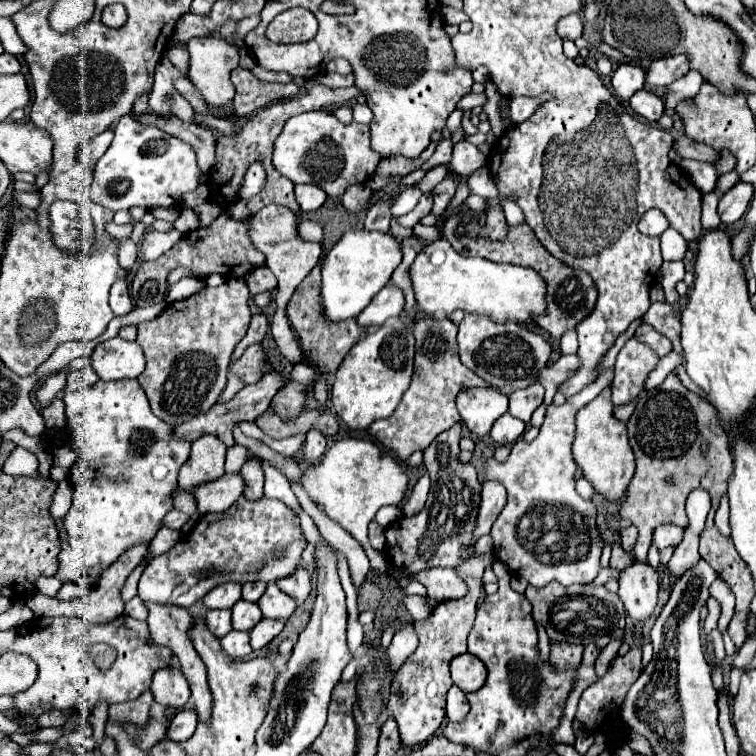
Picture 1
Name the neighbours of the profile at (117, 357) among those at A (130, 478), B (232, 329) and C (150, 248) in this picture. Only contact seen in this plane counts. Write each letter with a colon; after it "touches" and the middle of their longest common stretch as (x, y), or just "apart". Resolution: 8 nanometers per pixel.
A: touches (118, 379)
B: touches (143, 356)
C: apart

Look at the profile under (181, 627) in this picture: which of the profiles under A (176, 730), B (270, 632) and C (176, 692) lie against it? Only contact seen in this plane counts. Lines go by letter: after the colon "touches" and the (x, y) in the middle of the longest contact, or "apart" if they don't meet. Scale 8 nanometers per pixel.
A: touches (196, 714)
B: apart
C: touches (187, 682)

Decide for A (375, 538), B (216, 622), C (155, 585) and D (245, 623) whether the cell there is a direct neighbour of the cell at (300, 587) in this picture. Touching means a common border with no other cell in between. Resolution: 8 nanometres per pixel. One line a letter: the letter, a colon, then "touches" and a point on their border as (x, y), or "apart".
A: apart
B: apart
C: touches (289, 575)
D: apart

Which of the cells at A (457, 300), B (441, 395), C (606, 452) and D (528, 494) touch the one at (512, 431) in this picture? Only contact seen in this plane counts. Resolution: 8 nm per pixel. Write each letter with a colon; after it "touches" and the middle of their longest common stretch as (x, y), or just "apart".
A: apart
B: apart
C: apart
D: touches (516, 441)

